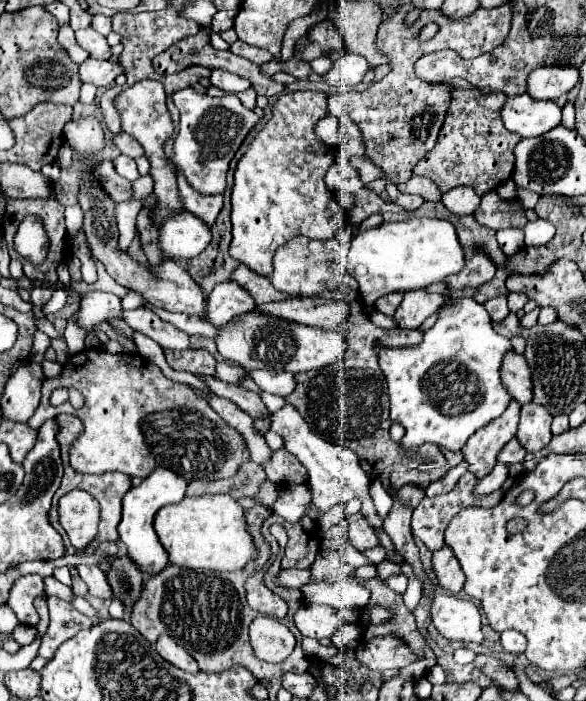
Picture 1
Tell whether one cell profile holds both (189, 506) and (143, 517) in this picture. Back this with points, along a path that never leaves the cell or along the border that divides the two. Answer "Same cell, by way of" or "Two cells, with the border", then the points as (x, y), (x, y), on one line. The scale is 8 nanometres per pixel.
Two cells, with the border (168, 563), (169, 555), (155, 532), (154, 519), (157, 512), (163, 506), (179, 503), (186, 496)

